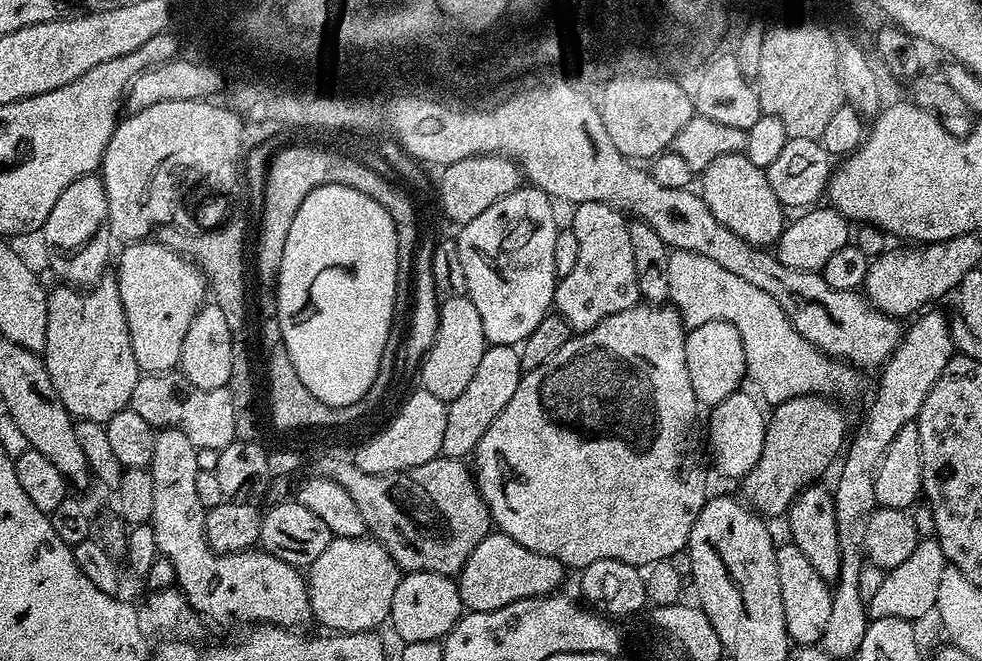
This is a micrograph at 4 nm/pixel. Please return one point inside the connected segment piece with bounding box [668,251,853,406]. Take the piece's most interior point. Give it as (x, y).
(782, 363)

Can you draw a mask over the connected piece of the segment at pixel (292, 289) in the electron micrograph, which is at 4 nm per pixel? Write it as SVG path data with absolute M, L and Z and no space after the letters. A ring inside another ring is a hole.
M323 184L310 194L298 206L298 214L294 214L294 222L290 225L290 235L286 238L286 250L283 251L284 276L278 277L278 296L280 298L280 313L284 319L284 341L292 352L294 370L302 380L302 386L310 390L316 398L327 403L354 402L356 396L365 396L371 390L371 384L378 374L379 363L384 356L385 341L388 340L391 328L388 327L388 312L393 308L390 300L395 298L398 282L398 234L394 230L394 222L390 214L370 194L362 194L362 190L354 190L345 184Z

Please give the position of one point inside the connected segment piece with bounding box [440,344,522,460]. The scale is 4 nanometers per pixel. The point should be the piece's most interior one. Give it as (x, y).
(469, 416)

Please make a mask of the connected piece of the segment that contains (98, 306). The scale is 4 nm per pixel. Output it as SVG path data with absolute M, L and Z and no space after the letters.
M101 278L87 290L59 286L49 291L46 346L42 353L50 382L69 416L102 425L131 405L134 386L142 375L128 332L121 285L108 279Z

